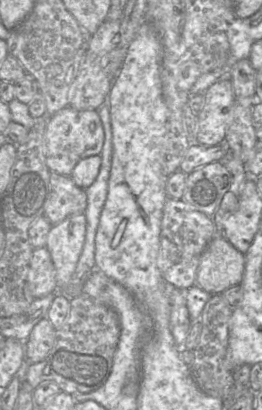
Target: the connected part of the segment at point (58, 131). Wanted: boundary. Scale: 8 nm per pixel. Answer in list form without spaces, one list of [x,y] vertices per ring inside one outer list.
[[[66,107],[49,117],[45,129],[45,159],[51,172],[71,176],[76,164],[84,158],[100,155],[104,128],[96,110],[78,111]]]

